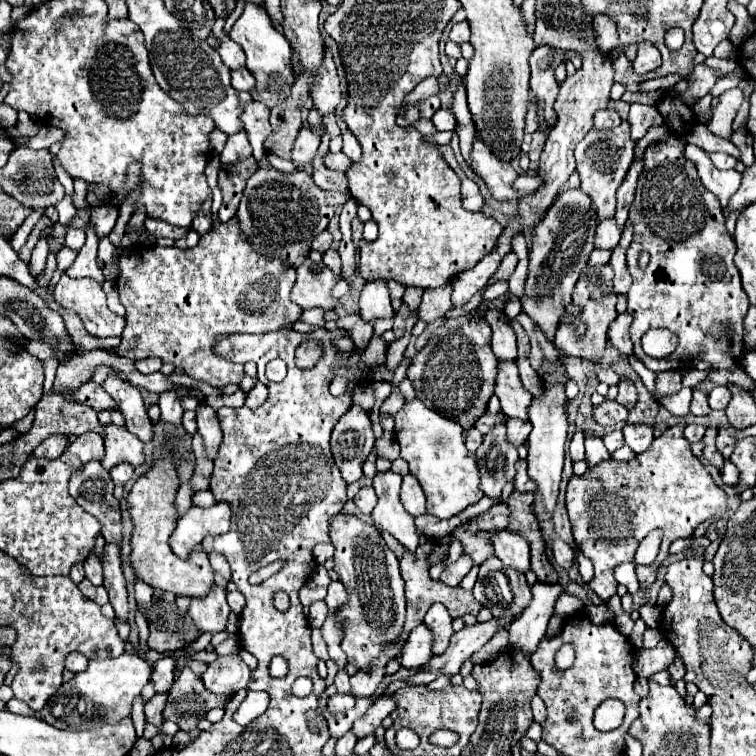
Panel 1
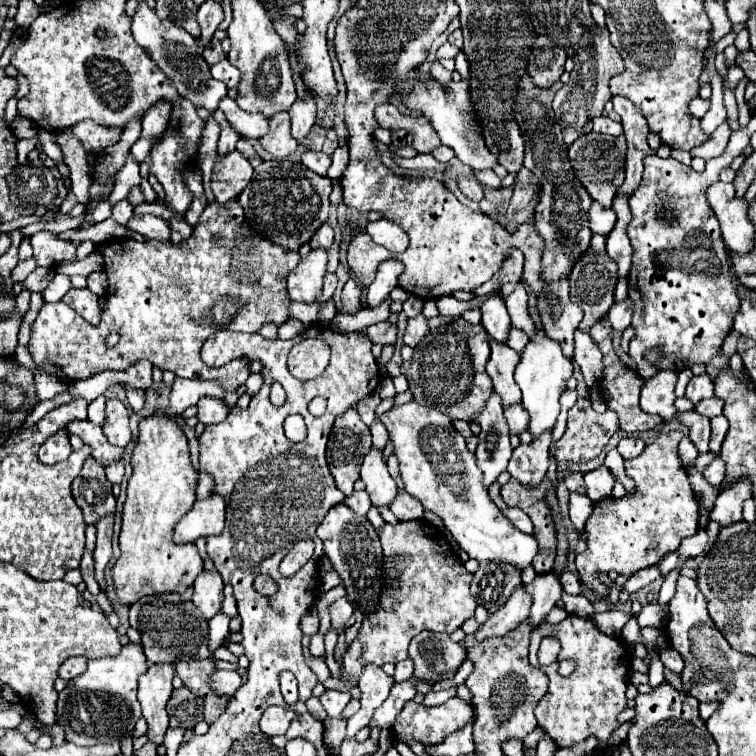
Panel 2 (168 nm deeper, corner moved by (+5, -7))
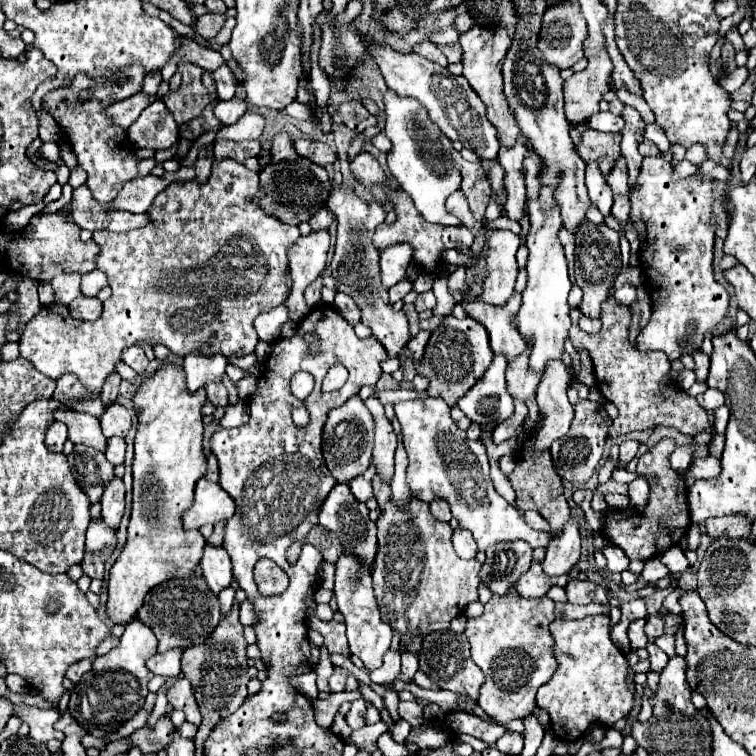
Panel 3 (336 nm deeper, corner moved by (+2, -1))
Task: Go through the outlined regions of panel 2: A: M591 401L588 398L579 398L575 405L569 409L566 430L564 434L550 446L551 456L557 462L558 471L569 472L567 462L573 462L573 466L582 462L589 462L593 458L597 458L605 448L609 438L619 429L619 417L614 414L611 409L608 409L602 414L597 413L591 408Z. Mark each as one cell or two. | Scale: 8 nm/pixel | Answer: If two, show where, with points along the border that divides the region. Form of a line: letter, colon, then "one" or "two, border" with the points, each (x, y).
A: one

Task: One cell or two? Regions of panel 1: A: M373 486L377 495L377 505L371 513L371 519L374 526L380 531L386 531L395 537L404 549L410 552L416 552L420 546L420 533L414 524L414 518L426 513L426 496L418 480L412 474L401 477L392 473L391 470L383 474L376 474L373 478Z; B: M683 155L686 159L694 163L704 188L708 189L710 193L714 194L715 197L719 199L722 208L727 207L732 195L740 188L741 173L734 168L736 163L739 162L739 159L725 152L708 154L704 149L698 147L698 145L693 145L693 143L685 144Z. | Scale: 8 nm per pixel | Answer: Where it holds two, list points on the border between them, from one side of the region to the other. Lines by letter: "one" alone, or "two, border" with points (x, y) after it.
A: two, border (403, 478), (400, 483), (400, 501), (414, 517)
B: two, border (709, 154), (711, 162), (716, 167), (721, 169), (733, 168)

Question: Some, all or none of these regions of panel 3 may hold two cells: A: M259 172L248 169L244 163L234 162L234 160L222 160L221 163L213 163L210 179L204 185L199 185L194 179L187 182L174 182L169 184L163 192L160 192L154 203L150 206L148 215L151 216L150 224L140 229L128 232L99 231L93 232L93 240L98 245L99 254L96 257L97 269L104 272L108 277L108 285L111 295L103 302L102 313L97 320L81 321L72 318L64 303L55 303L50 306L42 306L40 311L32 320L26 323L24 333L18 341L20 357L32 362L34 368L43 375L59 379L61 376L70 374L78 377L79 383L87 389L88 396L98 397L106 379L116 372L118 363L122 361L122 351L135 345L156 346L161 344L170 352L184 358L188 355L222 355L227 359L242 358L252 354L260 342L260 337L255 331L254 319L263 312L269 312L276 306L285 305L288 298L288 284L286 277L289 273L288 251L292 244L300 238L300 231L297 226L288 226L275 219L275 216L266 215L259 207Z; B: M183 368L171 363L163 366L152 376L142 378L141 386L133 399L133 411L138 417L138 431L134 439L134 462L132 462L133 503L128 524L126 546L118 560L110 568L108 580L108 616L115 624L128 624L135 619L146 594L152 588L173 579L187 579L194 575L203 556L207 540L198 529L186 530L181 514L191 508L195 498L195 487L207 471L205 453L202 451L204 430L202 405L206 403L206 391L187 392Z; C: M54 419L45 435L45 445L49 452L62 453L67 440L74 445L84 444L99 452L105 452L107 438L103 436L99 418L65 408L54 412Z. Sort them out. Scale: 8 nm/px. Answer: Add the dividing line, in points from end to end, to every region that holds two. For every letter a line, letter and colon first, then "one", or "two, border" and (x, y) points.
A: one
B: one
C: two, border (55, 421), (59, 420), (67, 427), (68, 439)

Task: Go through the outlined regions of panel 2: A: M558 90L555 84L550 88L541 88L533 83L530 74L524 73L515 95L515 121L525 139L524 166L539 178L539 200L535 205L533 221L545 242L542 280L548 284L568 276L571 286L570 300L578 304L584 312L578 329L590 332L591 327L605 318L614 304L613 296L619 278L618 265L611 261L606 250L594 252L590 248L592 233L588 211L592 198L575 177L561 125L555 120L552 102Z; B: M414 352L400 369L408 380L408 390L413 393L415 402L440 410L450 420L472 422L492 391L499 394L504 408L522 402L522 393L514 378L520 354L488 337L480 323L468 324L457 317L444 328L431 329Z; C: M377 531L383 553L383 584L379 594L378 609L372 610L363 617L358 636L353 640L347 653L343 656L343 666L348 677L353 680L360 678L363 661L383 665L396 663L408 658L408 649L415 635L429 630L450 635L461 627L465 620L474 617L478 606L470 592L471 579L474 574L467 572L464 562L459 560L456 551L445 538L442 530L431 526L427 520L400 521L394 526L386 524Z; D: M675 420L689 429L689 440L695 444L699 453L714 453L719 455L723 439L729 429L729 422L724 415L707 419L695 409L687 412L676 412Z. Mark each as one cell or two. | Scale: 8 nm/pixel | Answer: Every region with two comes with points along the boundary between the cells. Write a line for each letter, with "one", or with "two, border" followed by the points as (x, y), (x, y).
A: two, border (589, 246), (573, 264), (568, 275)
B: two, border (488, 337), (489, 355), (485, 370), (494, 390)
C: one
D: two, border (710, 419), (710, 435), (709, 450)

